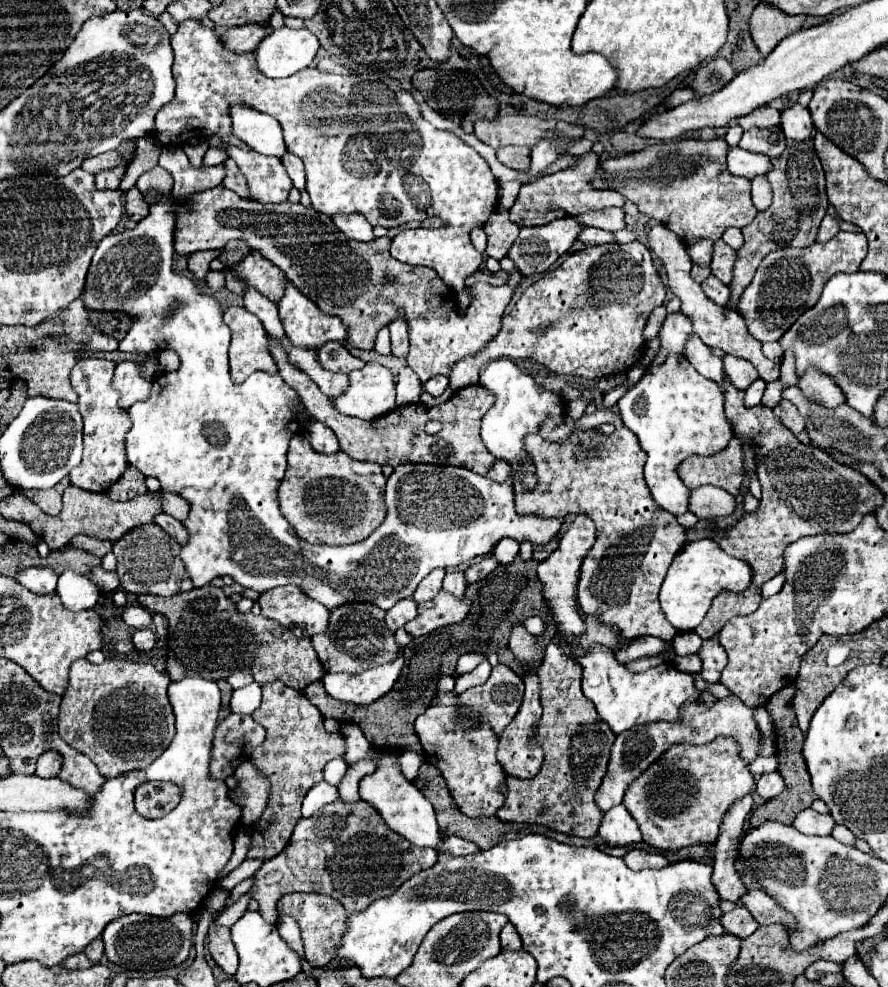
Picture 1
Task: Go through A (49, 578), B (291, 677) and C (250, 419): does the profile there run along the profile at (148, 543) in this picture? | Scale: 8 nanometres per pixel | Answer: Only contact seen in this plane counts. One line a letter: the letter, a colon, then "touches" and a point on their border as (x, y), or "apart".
A: apart
B: touches (165, 596)
C: touches (185, 567)

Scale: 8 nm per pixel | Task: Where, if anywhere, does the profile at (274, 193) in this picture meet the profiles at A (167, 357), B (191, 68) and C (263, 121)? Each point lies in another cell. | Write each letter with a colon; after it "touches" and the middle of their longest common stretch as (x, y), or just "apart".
A: apart
B: touches (218, 135)
C: touches (264, 154)

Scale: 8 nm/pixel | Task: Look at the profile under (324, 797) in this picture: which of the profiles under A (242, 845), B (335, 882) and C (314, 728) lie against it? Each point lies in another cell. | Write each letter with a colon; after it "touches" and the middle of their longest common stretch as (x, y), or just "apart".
A: apart
B: touches (319, 809)
C: touches (306, 794)

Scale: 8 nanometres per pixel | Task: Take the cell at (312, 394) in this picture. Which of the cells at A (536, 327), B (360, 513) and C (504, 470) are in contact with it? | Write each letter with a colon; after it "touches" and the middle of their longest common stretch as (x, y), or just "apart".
A: touches (467, 385)
B: touches (359, 460)
C: touches (491, 467)

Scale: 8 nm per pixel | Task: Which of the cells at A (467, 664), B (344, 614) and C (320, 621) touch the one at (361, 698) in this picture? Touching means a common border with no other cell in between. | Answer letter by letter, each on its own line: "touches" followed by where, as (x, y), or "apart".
A: apart
B: touches (365, 669)
C: apart

